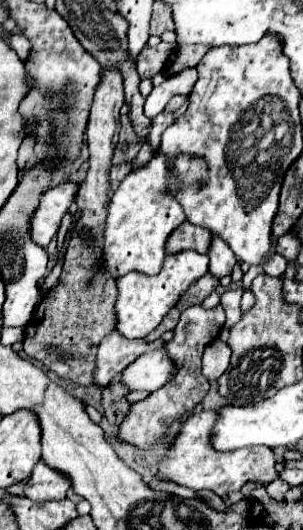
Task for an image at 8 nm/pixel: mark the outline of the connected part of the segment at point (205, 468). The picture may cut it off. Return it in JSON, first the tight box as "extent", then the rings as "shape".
{"extent":[156,411,280,501],"shape":[[[198,411],[190,415],[188,421],[182,423],[182,429],[174,439],[166,459],[160,463],[156,477],[174,481],[194,491],[210,489],[216,495],[220,495],[224,501],[226,501],[226,493],[240,491],[250,481],[268,485],[280,477],[280,473],[276,471],[276,455],[270,447],[258,445],[258,447],[236,449],[230,453],[218,453],[214,447],[210,447],[210,433],[214,429],[214,421],[218,421],[216,411]]]}

